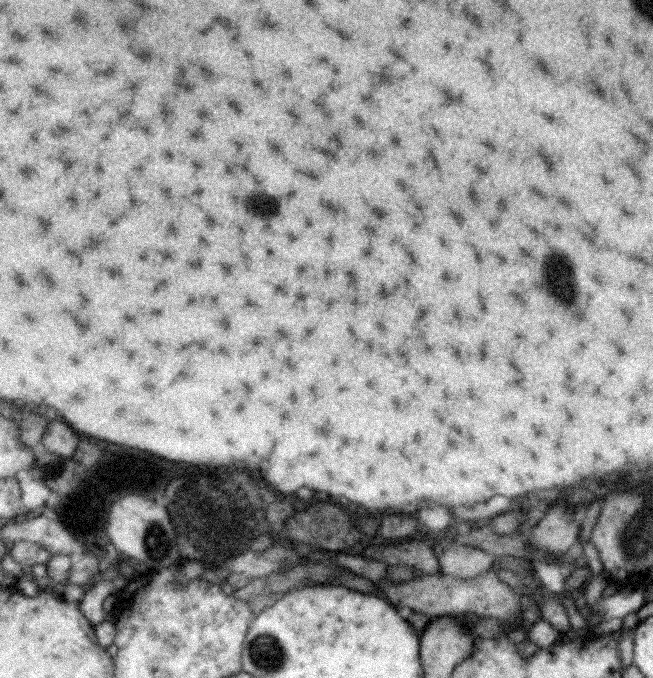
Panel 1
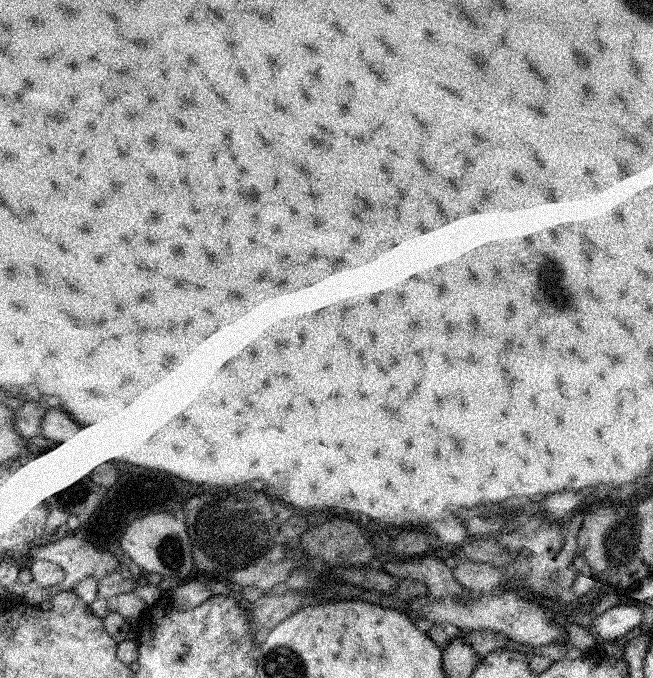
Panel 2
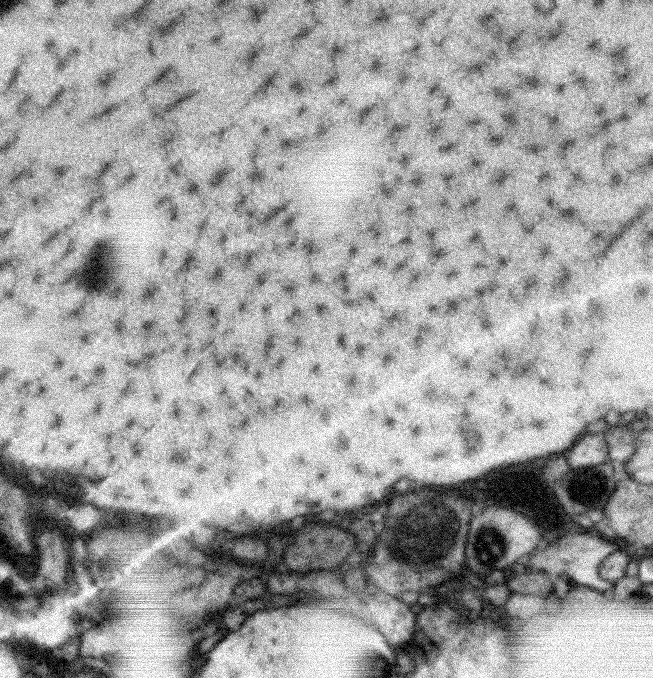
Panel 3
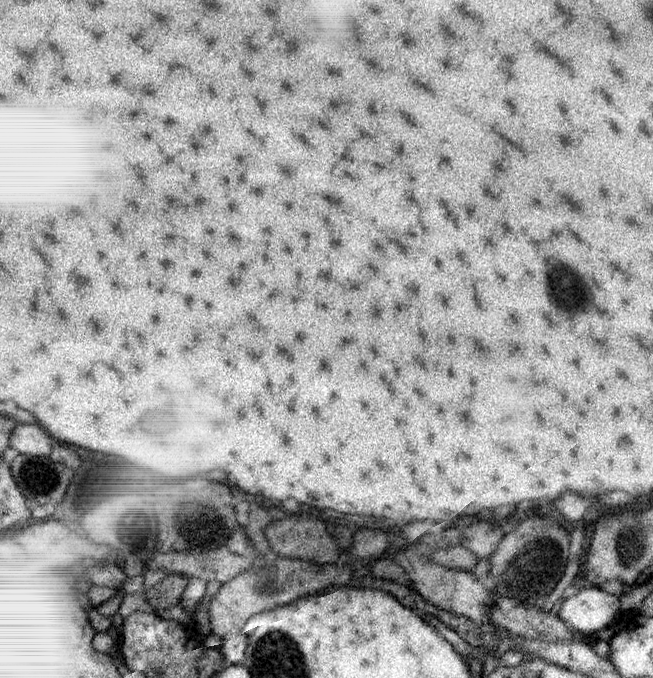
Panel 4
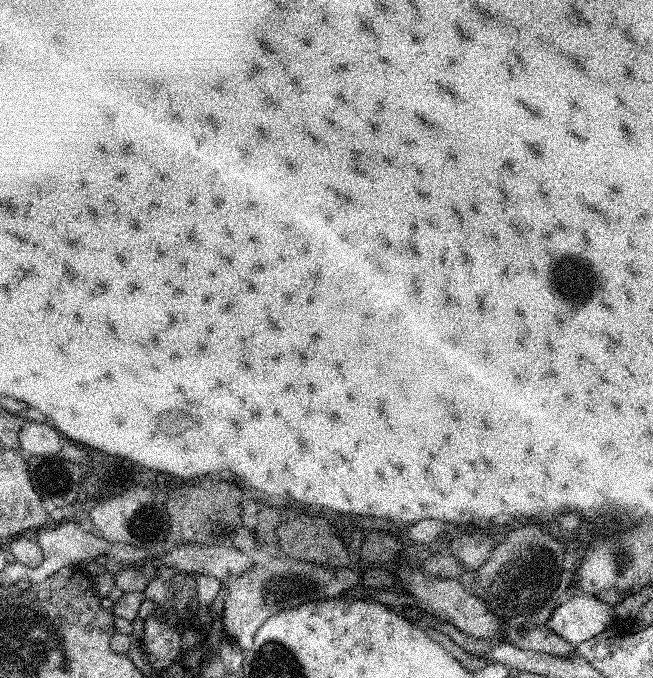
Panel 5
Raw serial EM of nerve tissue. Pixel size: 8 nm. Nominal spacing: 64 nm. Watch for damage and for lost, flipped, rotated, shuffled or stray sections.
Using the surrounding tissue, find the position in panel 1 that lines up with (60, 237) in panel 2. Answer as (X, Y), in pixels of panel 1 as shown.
(80, 254)

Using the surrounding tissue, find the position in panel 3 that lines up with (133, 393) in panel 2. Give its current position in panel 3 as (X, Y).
(508, 418)

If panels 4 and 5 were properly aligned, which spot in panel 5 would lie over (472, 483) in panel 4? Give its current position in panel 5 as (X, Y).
(488, 483)

